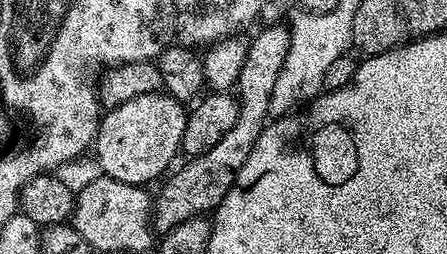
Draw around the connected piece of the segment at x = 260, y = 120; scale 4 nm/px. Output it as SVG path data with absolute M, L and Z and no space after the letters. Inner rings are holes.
M284 24L269 25L261 29L248 42L245 50L245 62L239 71L239 79L235 86L235 96L239 111L239 119L211 151L186 160L185 166L178 173L168 174L169 182L155 193L151 205L151 224L158 234L171 232L179 223L192 217L209 215L216 210L217 204L231 191L235 179L239 175L239 167L247 163L247 155L251 155L251 147L255 147L255 139L265 130L270 120L269 104L275 91L275 79L279 79L279 71L283 71L283 59L287 59L289 50L289 31Z

